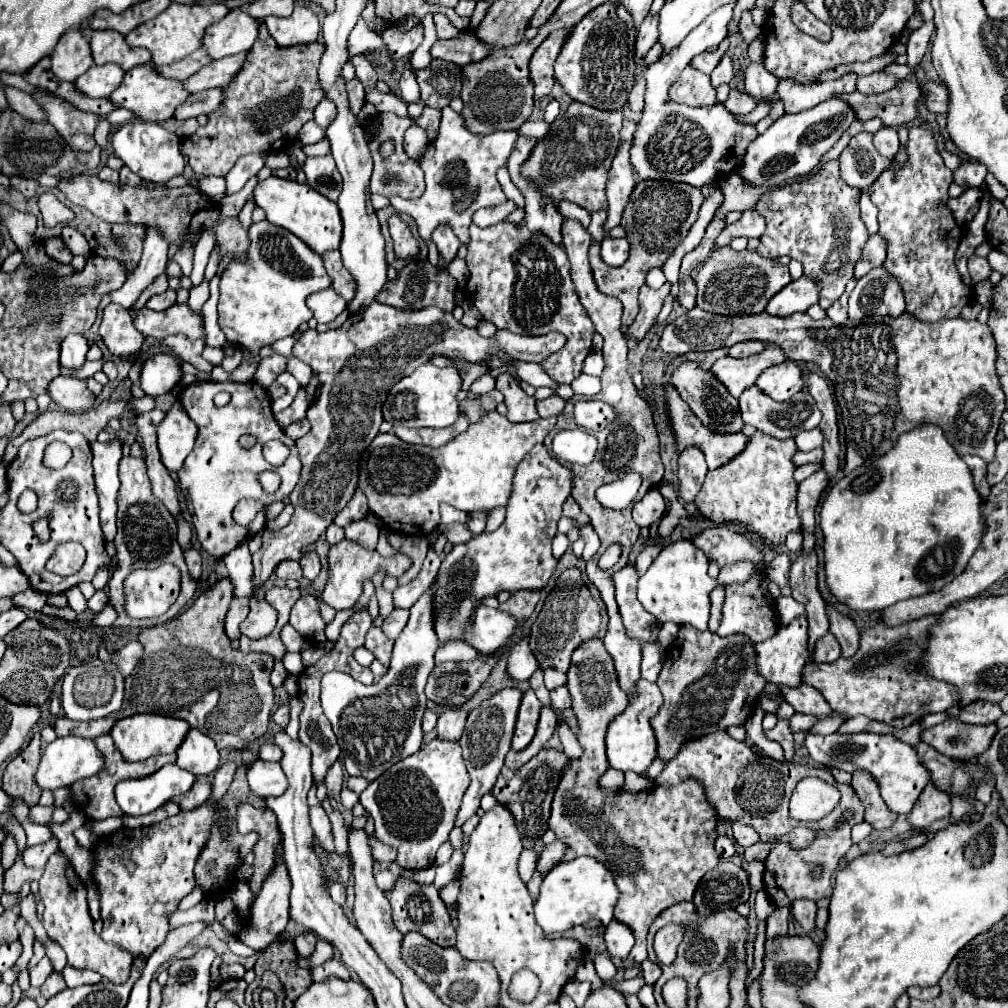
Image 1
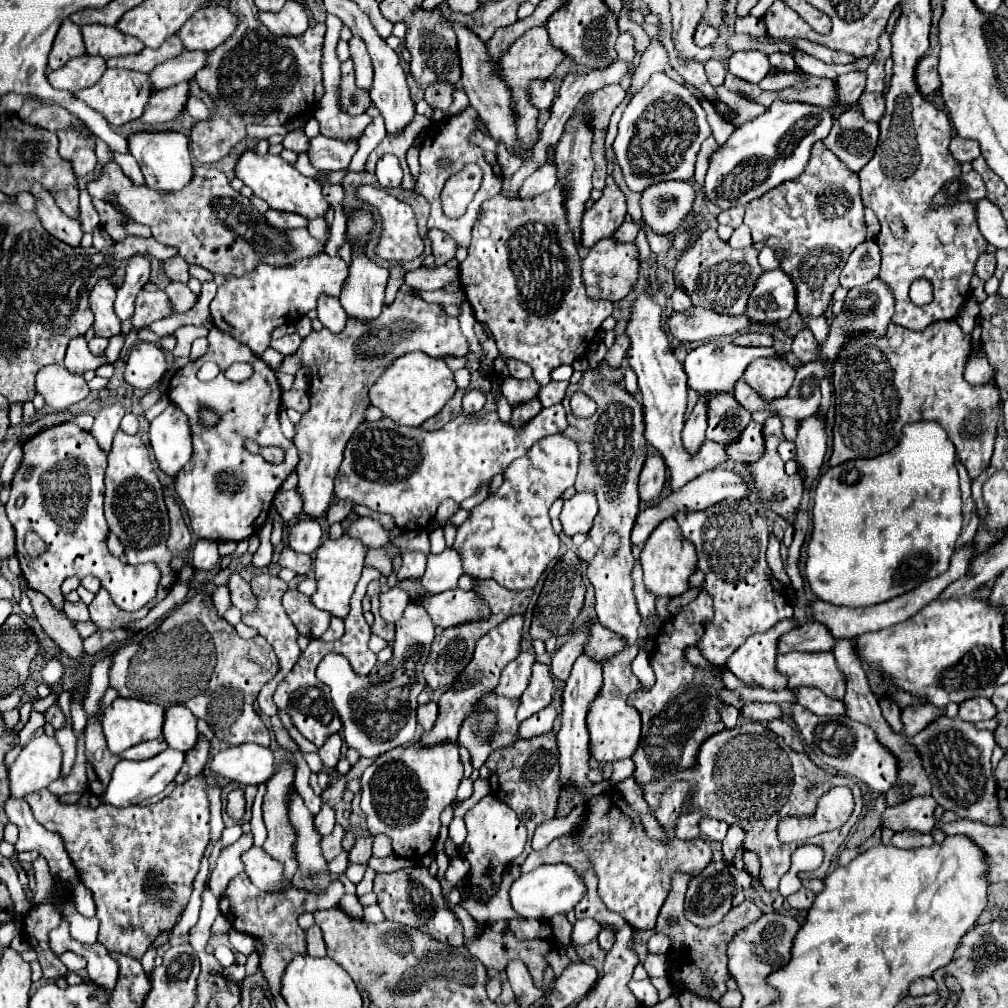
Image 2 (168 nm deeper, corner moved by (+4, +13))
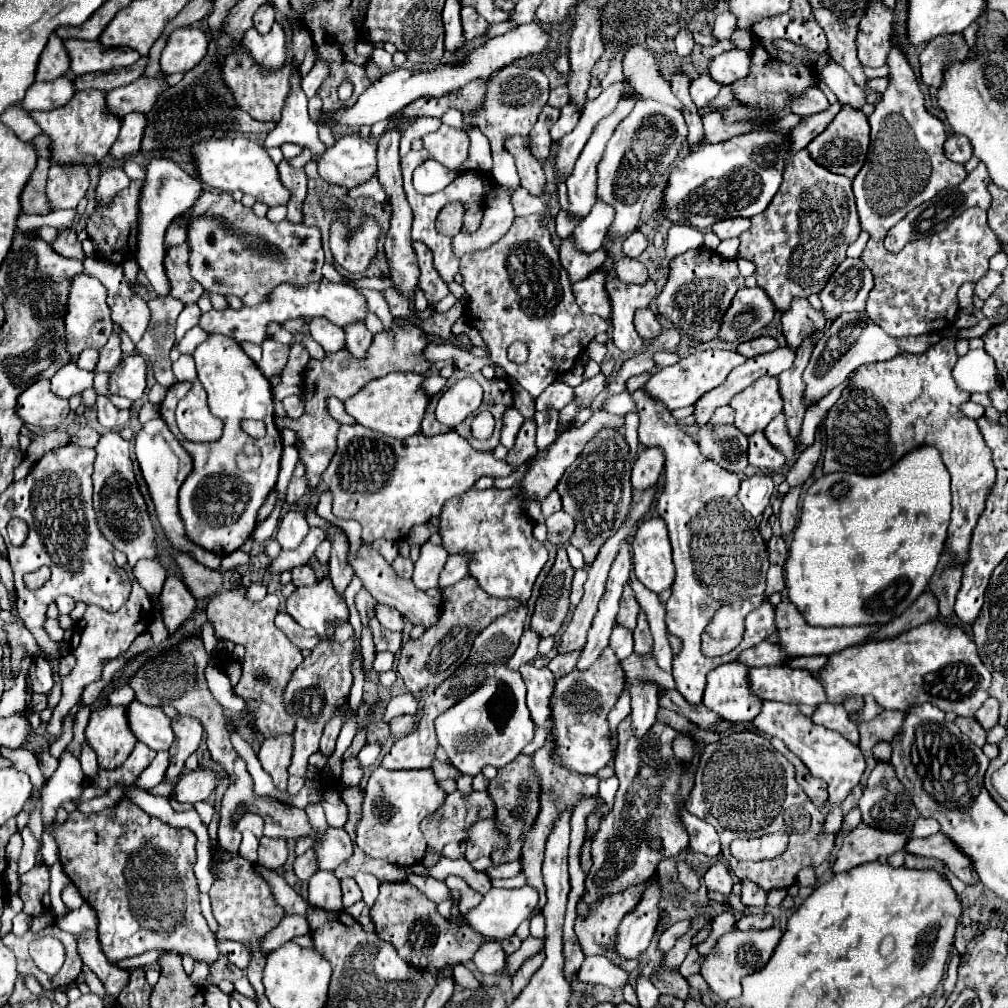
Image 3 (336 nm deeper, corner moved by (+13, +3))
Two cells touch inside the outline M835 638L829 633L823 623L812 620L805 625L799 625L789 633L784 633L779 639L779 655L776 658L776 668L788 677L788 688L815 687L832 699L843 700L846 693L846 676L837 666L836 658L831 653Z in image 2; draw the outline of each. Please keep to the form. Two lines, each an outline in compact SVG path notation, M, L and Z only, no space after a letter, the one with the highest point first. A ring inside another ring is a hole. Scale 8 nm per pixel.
M812 620L780 637L779 654L791 653L792 651L808 653L831 651L833 645L835 645L835 638L832 633L829 633L828 627Z
M792 651L779 654L776 668L788 677L788 688L815 687L832 699L843 700L846 676L837 666L831 651L808 653Z

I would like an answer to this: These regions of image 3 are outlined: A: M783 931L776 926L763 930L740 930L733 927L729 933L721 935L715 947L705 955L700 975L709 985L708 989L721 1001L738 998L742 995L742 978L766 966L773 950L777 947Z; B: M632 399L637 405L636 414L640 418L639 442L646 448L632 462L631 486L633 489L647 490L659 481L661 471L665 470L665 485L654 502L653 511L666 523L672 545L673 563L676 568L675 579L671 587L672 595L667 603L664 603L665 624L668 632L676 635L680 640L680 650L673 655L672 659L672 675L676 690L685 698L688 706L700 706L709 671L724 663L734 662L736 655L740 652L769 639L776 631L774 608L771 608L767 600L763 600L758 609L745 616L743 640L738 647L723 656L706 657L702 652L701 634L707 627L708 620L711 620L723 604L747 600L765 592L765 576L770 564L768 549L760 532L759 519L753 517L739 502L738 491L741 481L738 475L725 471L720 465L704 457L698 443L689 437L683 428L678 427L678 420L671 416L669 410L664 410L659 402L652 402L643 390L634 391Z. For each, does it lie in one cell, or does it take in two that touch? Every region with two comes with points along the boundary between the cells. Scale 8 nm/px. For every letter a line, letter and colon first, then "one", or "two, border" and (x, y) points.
A: one
B: two, border (646, 448), (648, 446), (658, 446), (662, 450), (664, 454), (664, 468)

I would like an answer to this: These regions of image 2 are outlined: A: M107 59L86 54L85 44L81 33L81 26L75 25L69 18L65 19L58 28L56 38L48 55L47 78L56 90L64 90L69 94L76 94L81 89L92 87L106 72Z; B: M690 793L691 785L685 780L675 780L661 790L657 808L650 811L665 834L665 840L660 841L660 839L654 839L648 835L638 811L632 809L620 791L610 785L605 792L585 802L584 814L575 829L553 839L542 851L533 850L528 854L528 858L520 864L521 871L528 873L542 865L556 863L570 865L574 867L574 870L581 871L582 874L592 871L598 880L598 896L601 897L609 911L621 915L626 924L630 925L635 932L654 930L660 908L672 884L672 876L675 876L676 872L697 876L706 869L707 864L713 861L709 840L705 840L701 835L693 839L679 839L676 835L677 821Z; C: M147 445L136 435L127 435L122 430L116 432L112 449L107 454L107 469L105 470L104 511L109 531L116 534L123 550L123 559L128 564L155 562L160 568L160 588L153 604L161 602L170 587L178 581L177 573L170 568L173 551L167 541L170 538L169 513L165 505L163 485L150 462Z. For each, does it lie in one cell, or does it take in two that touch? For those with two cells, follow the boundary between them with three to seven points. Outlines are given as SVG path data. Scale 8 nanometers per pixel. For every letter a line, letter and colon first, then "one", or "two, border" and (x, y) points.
A: two, border (85, 54), (75, 56), (62, 66), (48, 70)
B: one
C: one

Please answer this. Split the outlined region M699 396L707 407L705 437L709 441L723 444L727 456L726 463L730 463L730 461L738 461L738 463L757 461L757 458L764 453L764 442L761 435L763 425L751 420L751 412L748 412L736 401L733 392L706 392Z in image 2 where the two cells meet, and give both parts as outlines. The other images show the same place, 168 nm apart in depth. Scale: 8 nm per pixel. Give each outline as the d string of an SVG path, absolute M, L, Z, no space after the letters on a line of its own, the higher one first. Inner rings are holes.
M706 392L699 396L707 407L707 440L728 444L750 423L751 412L736 401L733 392Z
M750 420L736 440L723 444L727 456L726 463L730 463L730 461L738 461L738 463L757 461L757 458L764 453L762 427L761 423Z

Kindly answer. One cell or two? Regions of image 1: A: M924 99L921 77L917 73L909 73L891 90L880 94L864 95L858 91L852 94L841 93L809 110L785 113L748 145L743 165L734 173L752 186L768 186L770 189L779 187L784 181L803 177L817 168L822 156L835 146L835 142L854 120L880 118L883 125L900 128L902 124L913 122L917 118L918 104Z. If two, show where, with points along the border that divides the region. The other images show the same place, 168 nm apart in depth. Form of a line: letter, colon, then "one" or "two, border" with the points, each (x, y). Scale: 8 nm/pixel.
A: two, border (835, 97), (845, 101), (857, 118)

